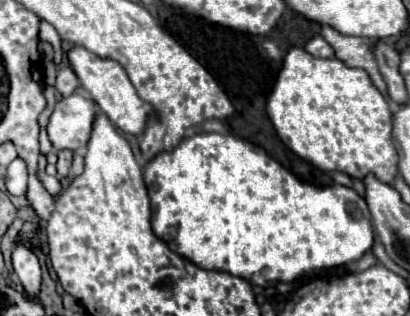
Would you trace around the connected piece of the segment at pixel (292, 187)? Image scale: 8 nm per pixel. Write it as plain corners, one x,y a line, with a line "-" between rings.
202,132
190,138
184,138
180,142
180,146
172,152
162,152
158,154
152,162
148,162
144,166
144,182
150,194
150,202
152,202
152,230
154,234
164,240
170,250
174,250
176,254
188,258
190,262
198,264
200,268
206,270
220,270
220,272
228,272
234,276
240,276
256,286
268,286
272,282
292,282
294,278
298,278
300,274
308,272
308,270
318,270
318,268
336,268
348,262
356,262
360,260
366,252
372,250
374,246
374,230
372,230
372,220
370,220
370,212
368,206
364,202
364,198
360,194
356,194
354,188
348,186
318,186
312,182
304,182
300,180
296,174
292,174
288,168
284,168
280,162
276,162
274,158
270,158
260,146
254,146
242,138
236,136
224,136
224,134
216,134
216,132

